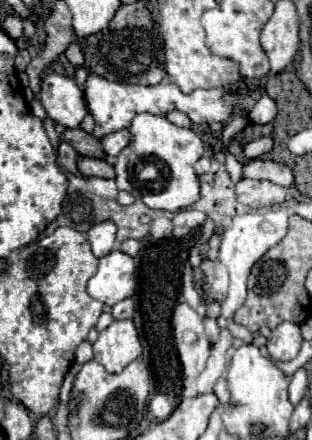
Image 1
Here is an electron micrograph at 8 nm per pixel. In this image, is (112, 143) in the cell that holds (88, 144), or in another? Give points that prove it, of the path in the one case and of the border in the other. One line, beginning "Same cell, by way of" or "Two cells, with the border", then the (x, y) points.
Two cells, with the border (100, 140), (101, 148), (106, 152), (108, 160)

